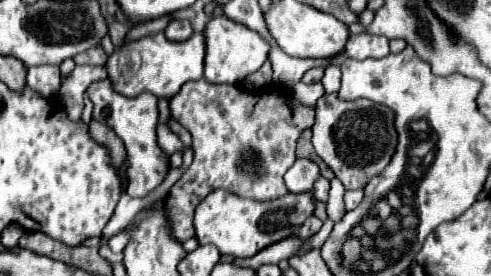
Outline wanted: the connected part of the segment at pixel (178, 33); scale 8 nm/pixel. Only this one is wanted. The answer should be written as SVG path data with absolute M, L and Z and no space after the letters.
M172 20L164 34L166 34L168 40L182 42L182 40L188 40L192 36L192 26L190 26L188 20Z

